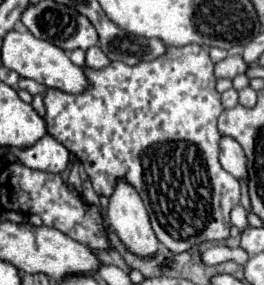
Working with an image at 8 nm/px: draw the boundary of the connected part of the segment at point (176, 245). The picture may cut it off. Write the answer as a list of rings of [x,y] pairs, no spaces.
[[[200,44],[168,48],[162,58],[126,66],[112,62],[102,70],[84,68],[88,86],[82,94],[50,88],[44,94],[48,134],[64,144],[82,162],[98,196],[112,196],[118,180],[128,182],[140,194],[156,238],[172,252],[182,254],[200,242],[220,242],[230,236],[230,210],[240,202],[240,182],[222,170],[218,162],[218,116],[224,112],[216,92],[214,62]]]

